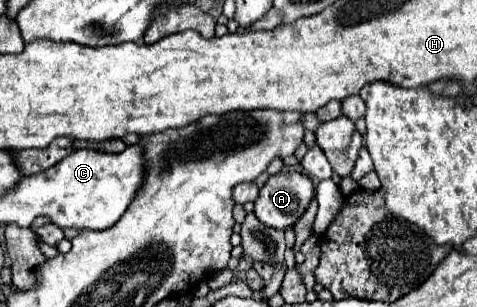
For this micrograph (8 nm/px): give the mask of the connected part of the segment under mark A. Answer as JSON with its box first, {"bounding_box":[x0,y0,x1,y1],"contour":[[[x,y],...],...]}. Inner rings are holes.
{"bounding_box":[254,172,314,230],"contour":[[[280,172],[260,188],[254,214],[264,226],[286,230],[306,212],[314,196],[312,178],[300,172]]]}

